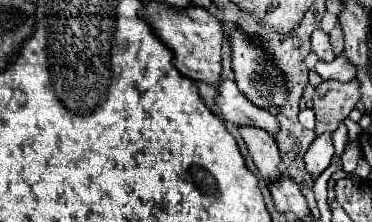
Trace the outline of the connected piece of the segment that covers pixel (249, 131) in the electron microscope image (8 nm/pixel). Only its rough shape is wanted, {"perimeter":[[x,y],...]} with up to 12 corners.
{"perimeter":[[238,126],[260,176],[278,178],[276,140],[258,126]]}

